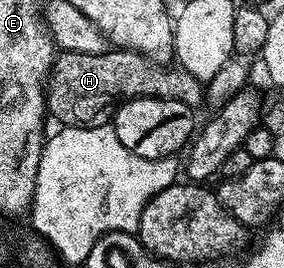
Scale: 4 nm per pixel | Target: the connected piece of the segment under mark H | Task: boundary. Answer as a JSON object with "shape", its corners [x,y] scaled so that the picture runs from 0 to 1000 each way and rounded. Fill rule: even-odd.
{"shape":[[[391,179],[356,201],[204,198],[158,321],[169,429],[232,474],[359,459],[380,399],[384,410],[408,381],[482,362],[581,362],[651,381],[687,410],[718,384],[722,313],[620,243],[528,220],[493,194]]]}

